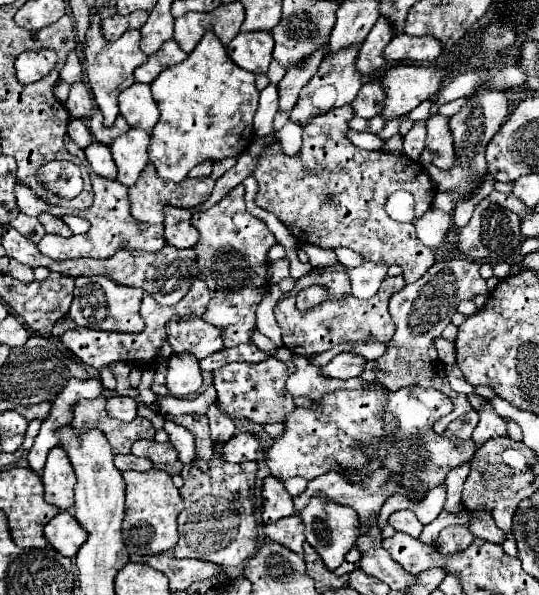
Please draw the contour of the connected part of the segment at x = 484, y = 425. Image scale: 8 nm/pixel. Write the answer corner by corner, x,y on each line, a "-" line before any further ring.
490,401
482,403
482,407
478,409
478,415
480,415
480,421
478,421
478,425
476,425
474,433
472,433
472,439
474,439
476,445
482,445
482,441
488,441
490,437
508,435
504,419
494,411

